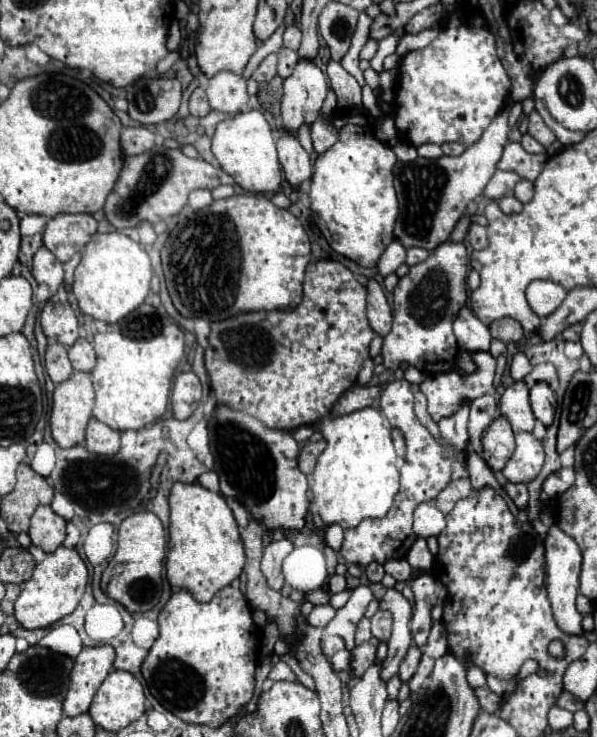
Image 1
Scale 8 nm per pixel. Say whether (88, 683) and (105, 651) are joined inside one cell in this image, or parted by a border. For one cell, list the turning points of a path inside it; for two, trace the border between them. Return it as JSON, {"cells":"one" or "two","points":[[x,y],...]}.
{"cells":"one","points":[[99,677]]}

